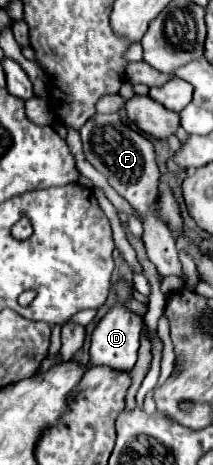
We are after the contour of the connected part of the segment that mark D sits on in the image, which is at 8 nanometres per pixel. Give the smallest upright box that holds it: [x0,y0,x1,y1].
[90,278,142,370]

